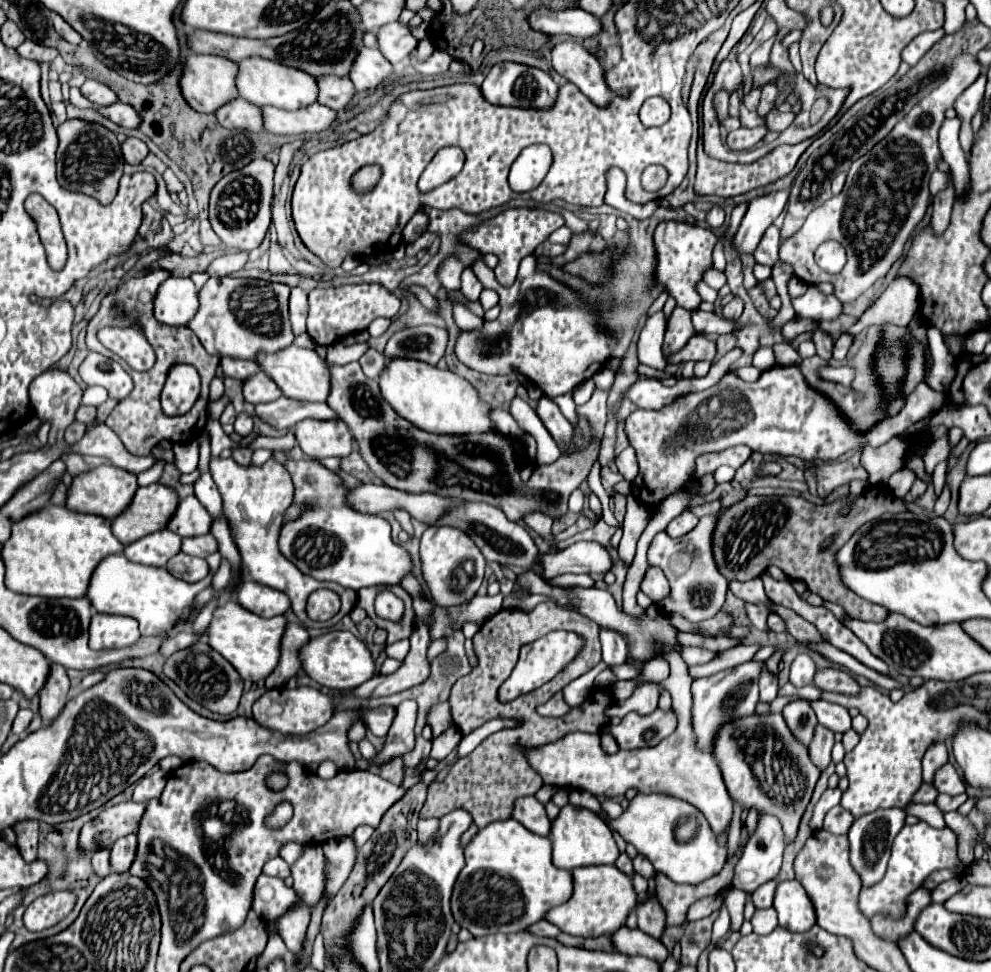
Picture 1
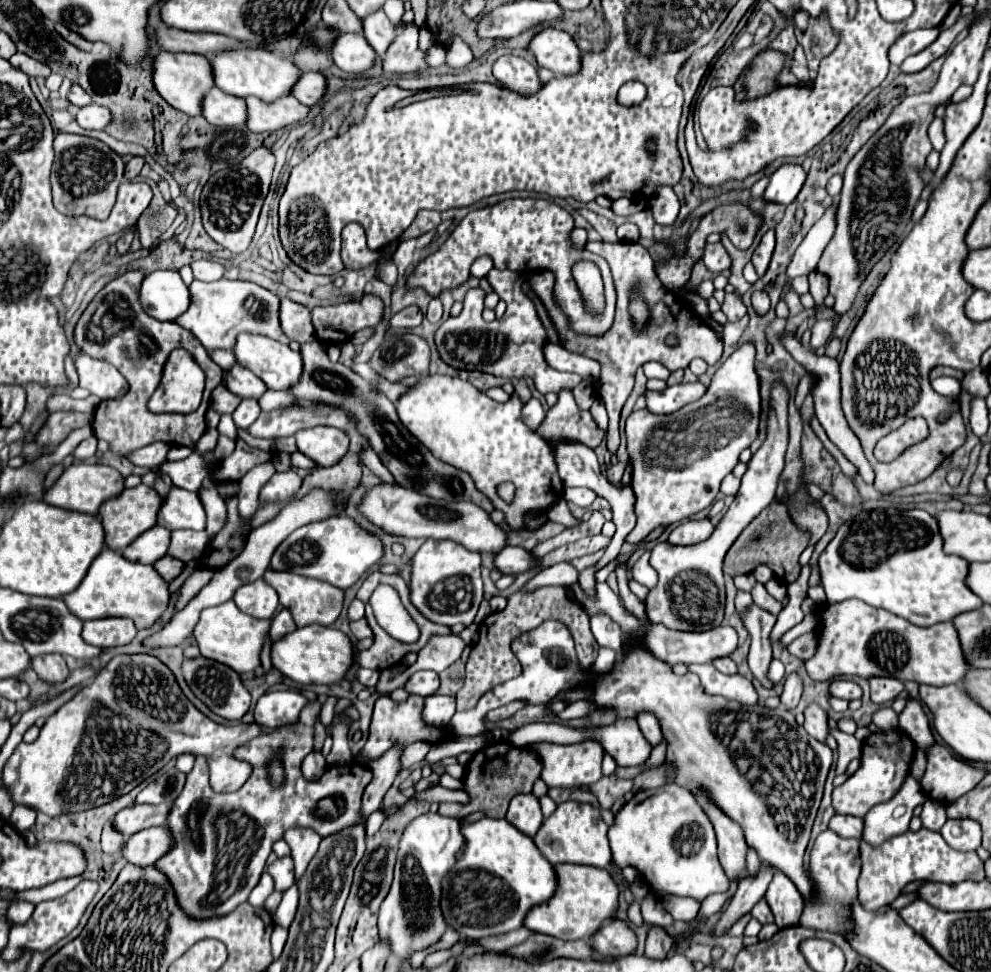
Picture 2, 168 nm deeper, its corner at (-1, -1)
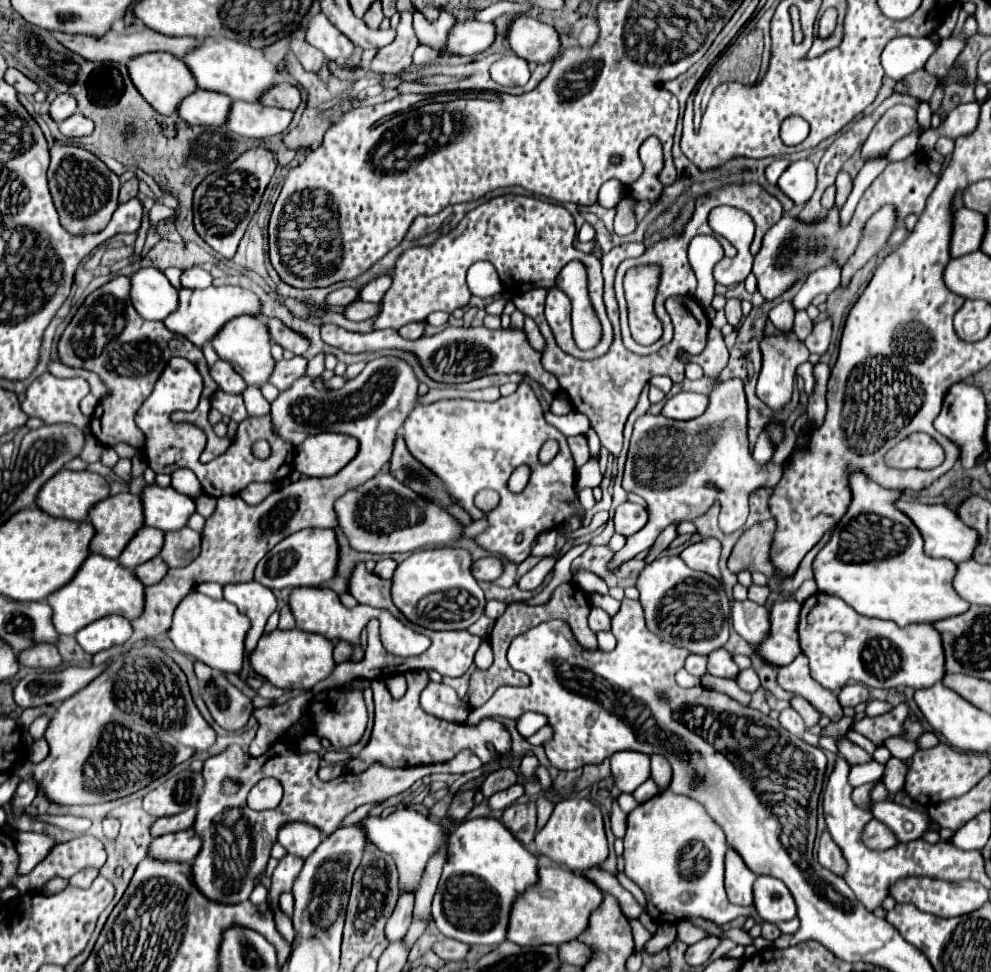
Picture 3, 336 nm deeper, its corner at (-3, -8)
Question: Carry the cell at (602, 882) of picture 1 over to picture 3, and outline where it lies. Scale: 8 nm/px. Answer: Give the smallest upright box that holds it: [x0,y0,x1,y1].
[508,866,604,946]

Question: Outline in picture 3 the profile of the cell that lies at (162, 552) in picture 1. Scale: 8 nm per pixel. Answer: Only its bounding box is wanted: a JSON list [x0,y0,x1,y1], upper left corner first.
[118,526,164,570]

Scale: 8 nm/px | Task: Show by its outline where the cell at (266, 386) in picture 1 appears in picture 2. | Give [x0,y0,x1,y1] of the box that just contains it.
[226,363,266,399]

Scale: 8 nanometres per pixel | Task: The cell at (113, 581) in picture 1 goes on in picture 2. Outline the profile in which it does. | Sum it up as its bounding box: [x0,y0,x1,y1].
[62,549,170,629]

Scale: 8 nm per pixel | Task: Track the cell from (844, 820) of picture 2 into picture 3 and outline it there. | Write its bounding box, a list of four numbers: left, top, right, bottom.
[862,818,898,850]

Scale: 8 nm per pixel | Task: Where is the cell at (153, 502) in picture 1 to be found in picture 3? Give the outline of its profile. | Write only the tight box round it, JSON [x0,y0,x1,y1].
[88,494,144,558]

